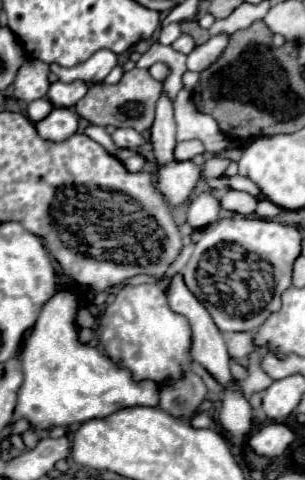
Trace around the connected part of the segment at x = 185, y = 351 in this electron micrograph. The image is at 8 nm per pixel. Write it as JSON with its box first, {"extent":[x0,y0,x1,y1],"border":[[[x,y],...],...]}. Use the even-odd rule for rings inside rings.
{"extent":[97,284,191,388],"border":[[[125,284],[115,294],[115,300],[105,308],[97,336],[101,348],[113,364],[131,372],[135,382],[151,380],[163,388],[171,380],[183,378],[191,368],[191,326],[187,318],[173,312],[165,292],[157,284]]]}

